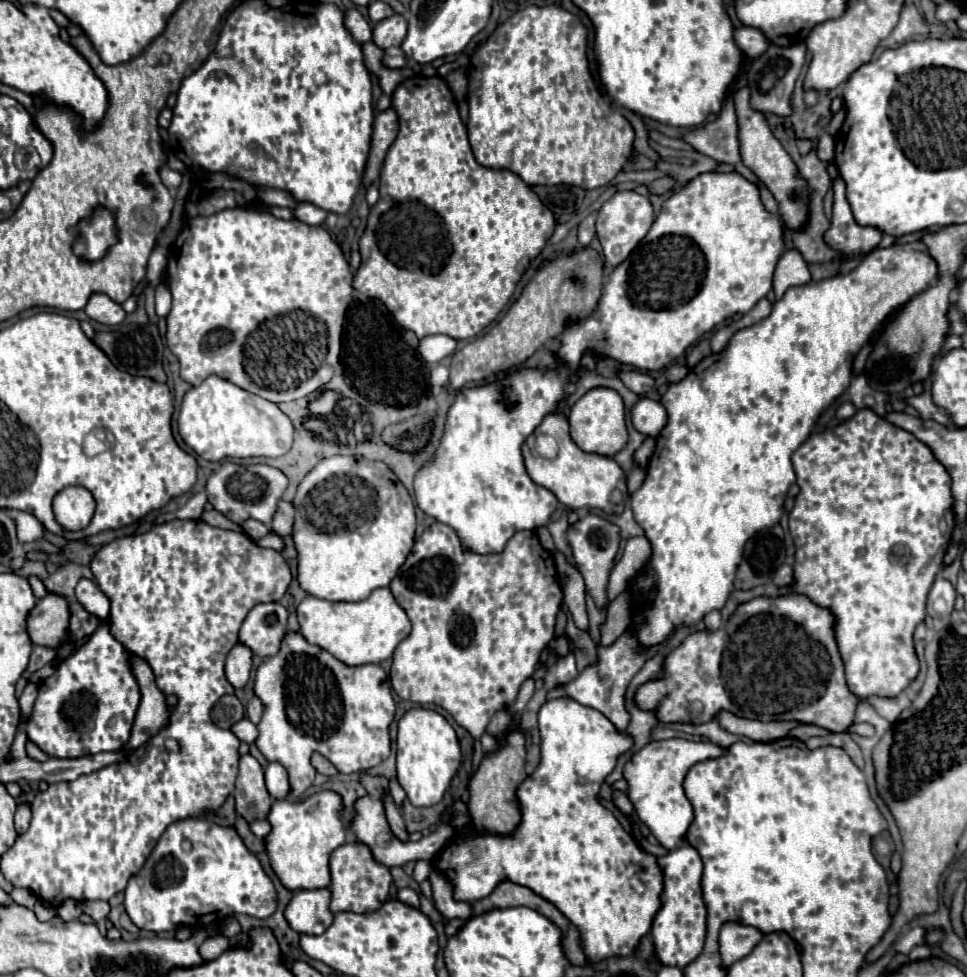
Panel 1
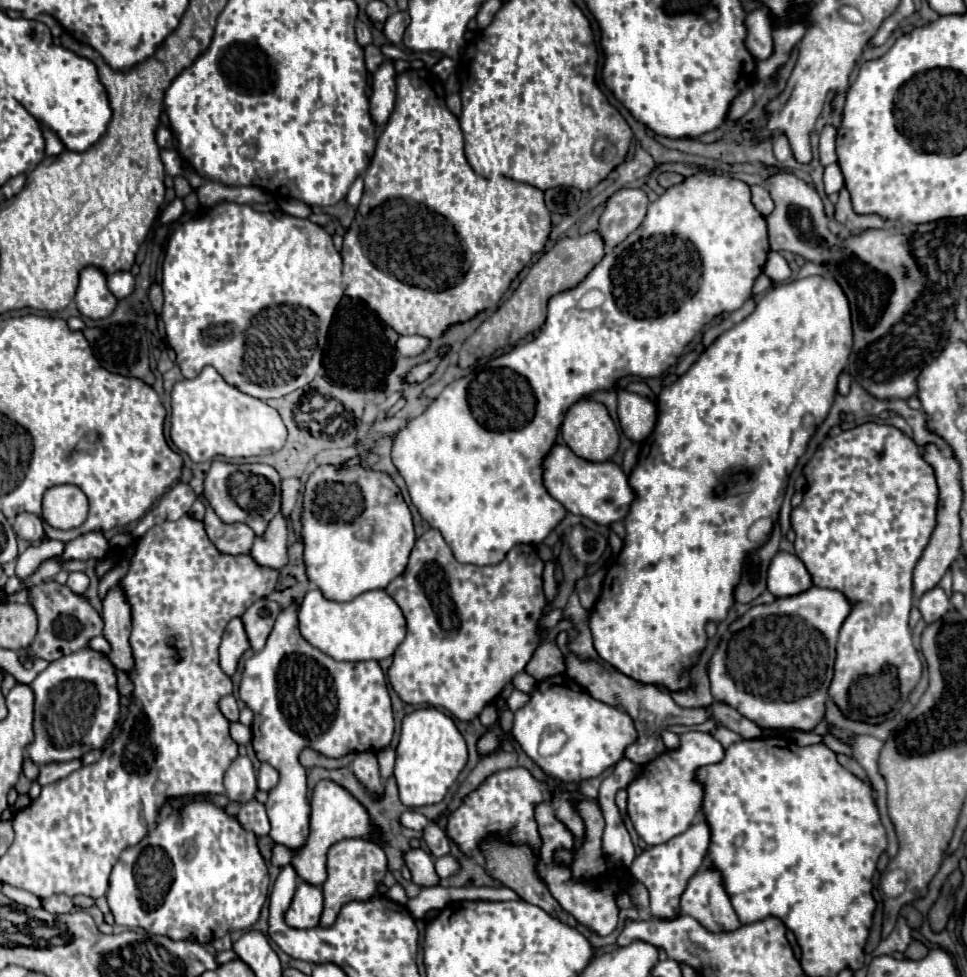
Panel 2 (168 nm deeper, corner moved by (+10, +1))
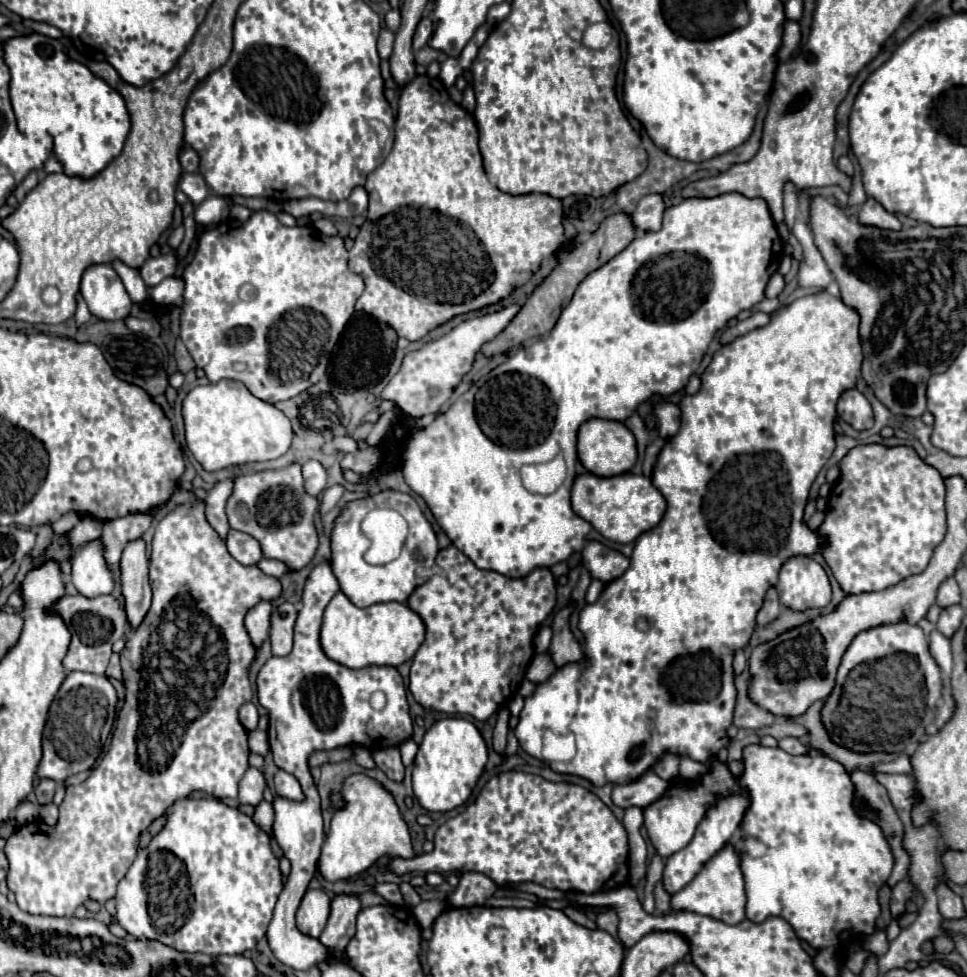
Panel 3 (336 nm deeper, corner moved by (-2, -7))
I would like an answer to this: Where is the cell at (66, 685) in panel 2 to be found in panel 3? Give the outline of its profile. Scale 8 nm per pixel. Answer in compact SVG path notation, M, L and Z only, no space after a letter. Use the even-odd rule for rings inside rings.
M78 671L68 673L56 699L50 705L48 721L42 735L42 759L36 775L40 779L46 777L54 781L64 781L74 773L90 769L98 759L114 725L116 701L116 689L104 675Z

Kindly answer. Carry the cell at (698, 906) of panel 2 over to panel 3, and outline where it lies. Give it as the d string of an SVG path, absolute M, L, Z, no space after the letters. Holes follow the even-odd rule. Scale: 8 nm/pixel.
M730 839L704 867L696 873L696 877L678 893L672 895L672 907L678 911L692 911L698 915L708 915L728 925L736 925L742 921L746 909L746 891L744 879L740 871L740 853L734 849L734 839Z

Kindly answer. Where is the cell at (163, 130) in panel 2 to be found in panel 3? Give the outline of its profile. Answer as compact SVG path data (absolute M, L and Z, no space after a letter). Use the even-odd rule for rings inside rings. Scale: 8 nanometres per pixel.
M192 147L184 149L184 153L180 155L180 163L182 163L182 169L186 173L198 173L200 171L200 155Z

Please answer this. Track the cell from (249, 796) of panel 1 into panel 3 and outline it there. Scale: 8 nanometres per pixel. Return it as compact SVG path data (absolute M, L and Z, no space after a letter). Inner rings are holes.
M250 767L242 781L240 781L240 803L244 805L258 805L262 801L262 791L264 791L264 785L266 785L266 779L262 775L260 769L254 769Z

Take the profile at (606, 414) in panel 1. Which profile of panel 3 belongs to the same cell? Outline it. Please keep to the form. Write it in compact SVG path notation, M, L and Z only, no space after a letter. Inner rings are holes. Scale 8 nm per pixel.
M590 419L578 431L578 459L588 473L598 477L614 477L614 475L628 473L638 459L636 439L632 431L620 421Z

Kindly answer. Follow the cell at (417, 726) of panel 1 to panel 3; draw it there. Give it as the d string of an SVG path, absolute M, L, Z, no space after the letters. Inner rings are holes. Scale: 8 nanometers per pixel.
M452 717L434 723L420 743L414 759L412 787L414 797L426 811L450 811L462 805L476 787L488 761L488 747L472 721Z

